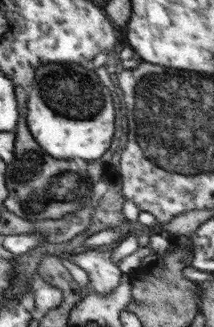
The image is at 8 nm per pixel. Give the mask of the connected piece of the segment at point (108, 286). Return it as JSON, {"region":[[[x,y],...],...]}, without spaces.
{"region":[[[111,247],[90,248],[67,259],[82,268],[88,277],[88,289],[96,294],[109,294],[119,286],[124,276],[119,267],[111,261]]]}

